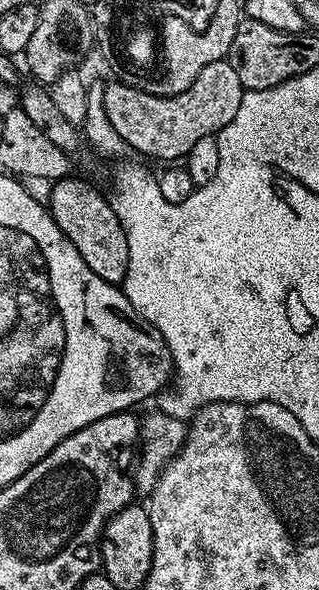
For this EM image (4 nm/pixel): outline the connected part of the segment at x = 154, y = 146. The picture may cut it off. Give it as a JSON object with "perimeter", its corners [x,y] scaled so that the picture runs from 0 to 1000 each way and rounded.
{"perimeter":[[[683,102],[674,108],[649,108],[649,115],[636,115],[636,122],[611,129],[611,136],[583,153],[533,166],[448,156],[436,149],[398,144],[389,136],[354,141],[345,137],[323,156],[323,183],[335,190],[335,203],[348,203],[348,217],[361,217],[373,231],[386,231],[395,249],[408,256],[433,254],[467,268],[508,268],[508,276],[542,278],[577,269],[636,232],[680,229],[702,214],[730,214],[768,156],[749,142],[749,129],[737,124],[737,115],[724,115],[712,102]]]}

